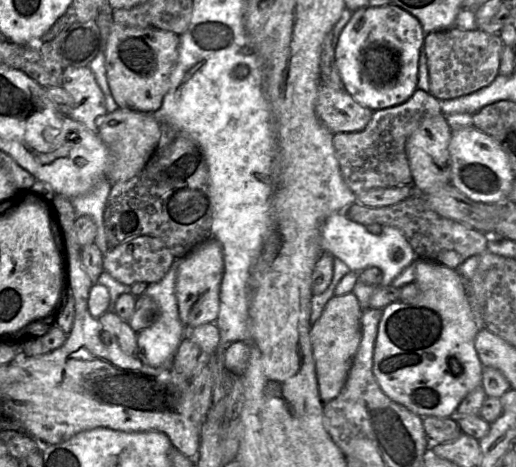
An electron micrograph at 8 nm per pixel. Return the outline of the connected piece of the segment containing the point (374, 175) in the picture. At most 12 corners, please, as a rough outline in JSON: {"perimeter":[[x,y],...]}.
{"perimeter":[[417,88],[334,134],[342,178],[358,194],[412,185],[407,141],[440,100]]}

